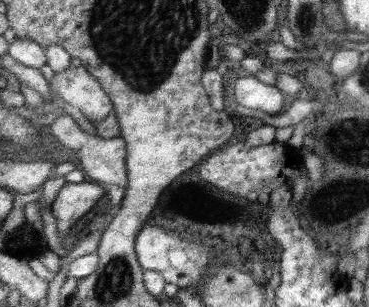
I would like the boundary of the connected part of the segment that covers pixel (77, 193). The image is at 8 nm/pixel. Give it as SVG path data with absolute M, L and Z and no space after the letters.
M67 182L53 204L59 235L69 237L74 227L103 200L106 188L100 183Z

